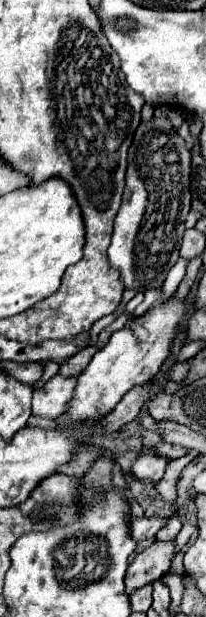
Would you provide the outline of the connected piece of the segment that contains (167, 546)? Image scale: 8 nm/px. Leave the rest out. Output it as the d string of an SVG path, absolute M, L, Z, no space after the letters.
M155 540L141 554L135 554L125 574L127 594L131 594L135 588L141 588L161 578L169 570L173 554L175 554L175 540L165 540L165 542Z

